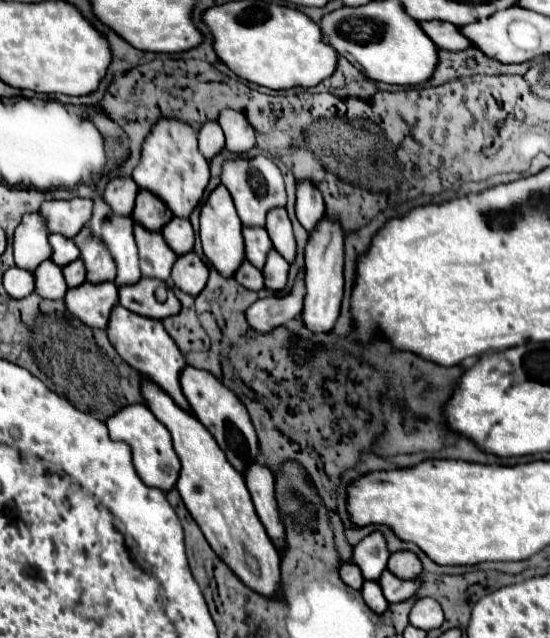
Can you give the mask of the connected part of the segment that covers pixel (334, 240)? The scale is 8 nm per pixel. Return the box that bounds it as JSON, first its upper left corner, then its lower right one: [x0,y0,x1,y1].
[304,217,344,333]

